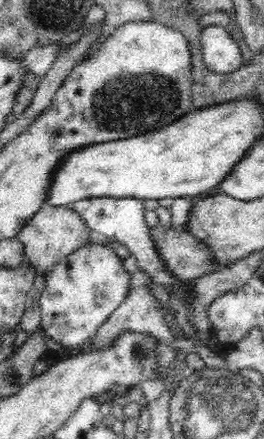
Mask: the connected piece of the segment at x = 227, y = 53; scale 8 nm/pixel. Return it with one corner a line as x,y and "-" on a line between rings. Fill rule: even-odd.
222,26
202,28
200,50
204,64
216,75
233,73
244,65
236,39

